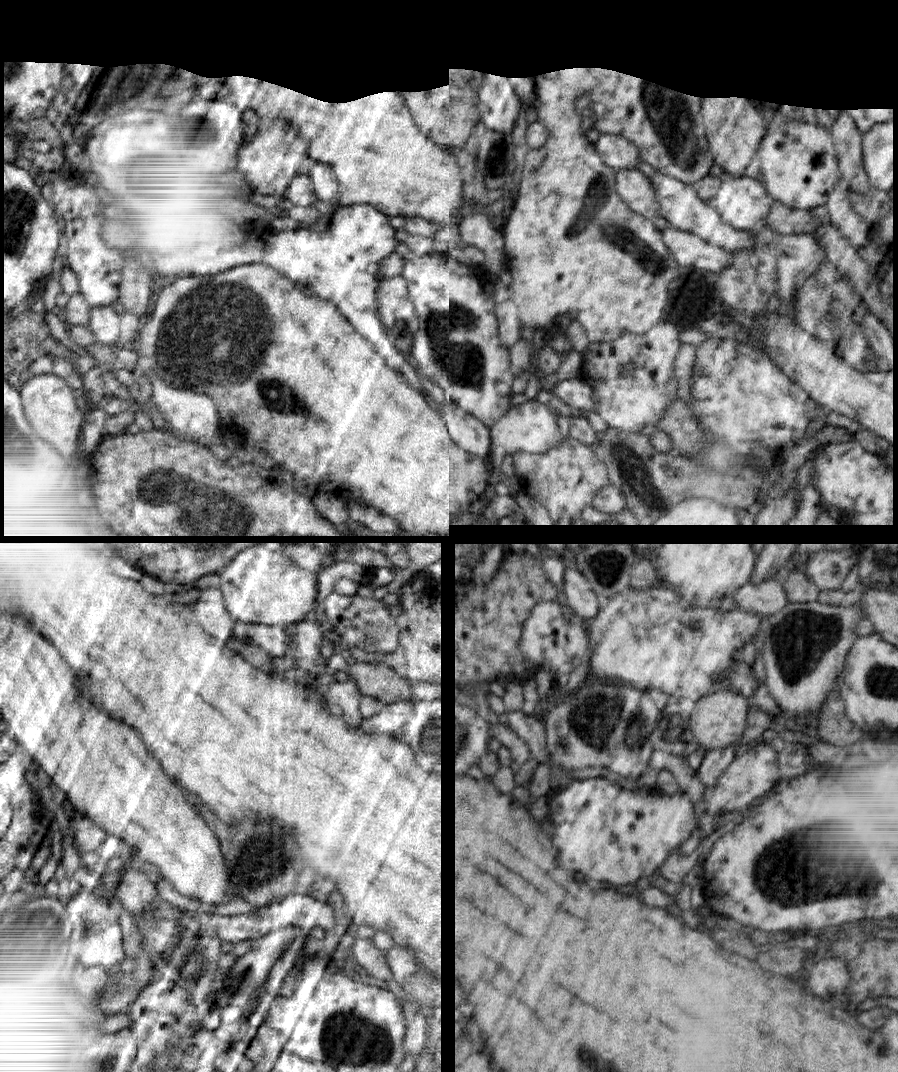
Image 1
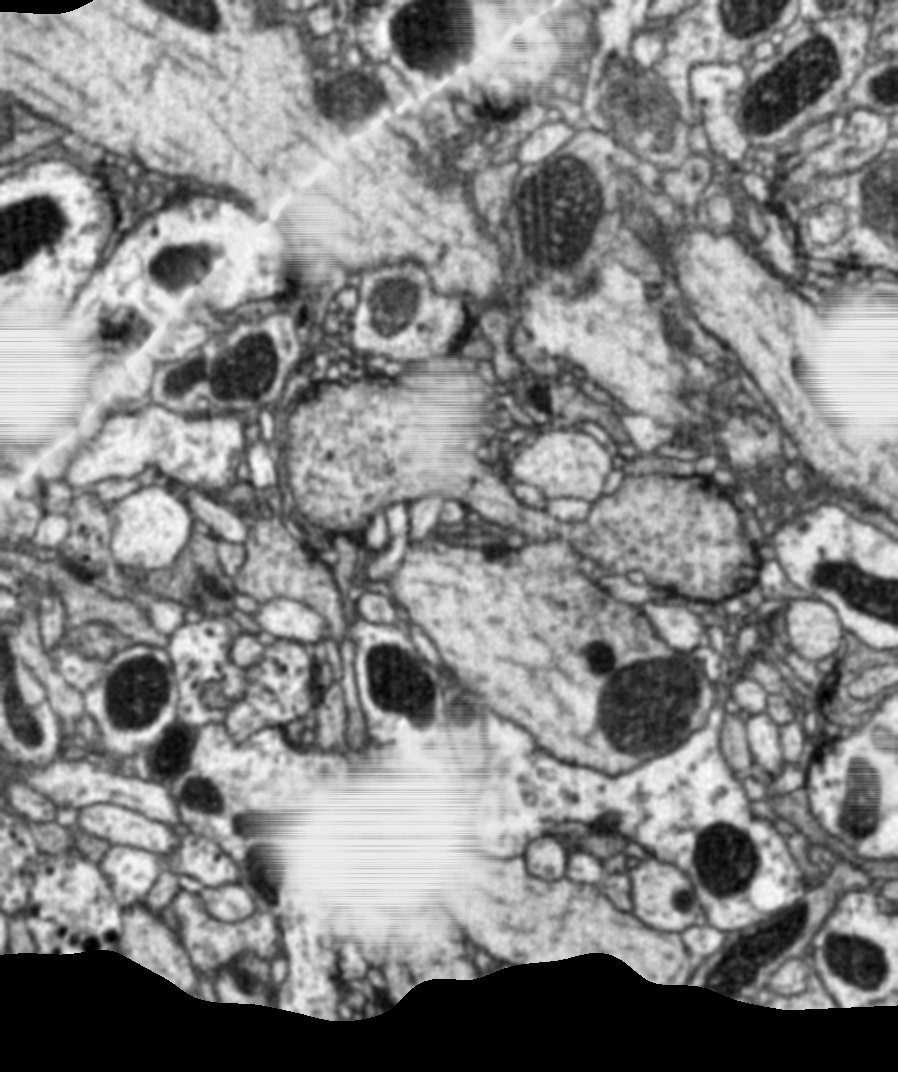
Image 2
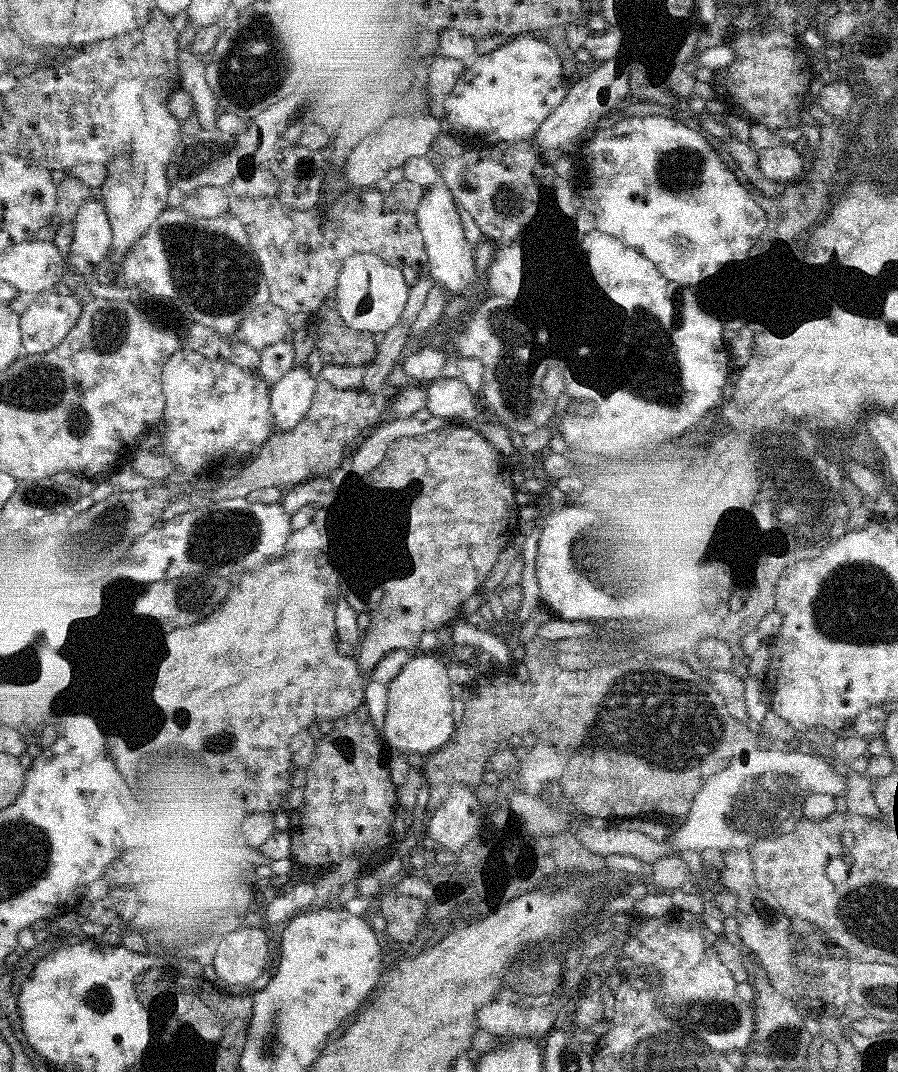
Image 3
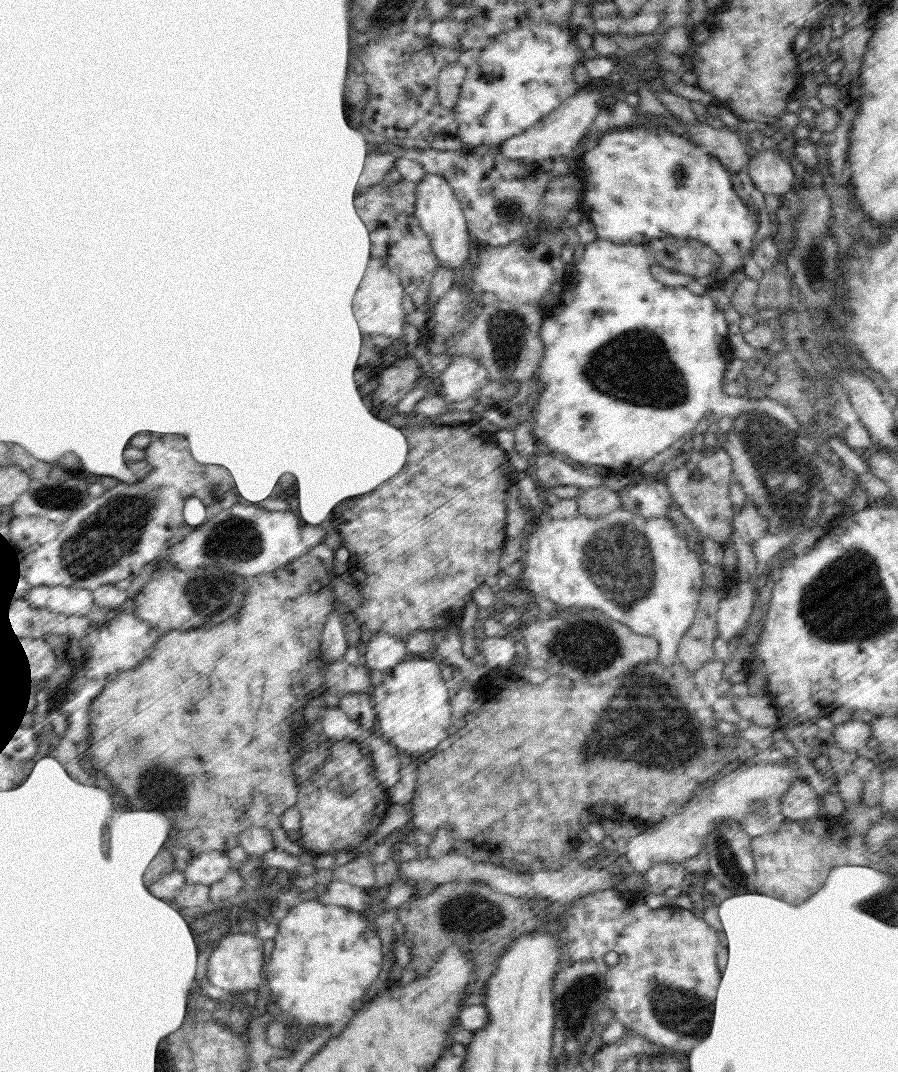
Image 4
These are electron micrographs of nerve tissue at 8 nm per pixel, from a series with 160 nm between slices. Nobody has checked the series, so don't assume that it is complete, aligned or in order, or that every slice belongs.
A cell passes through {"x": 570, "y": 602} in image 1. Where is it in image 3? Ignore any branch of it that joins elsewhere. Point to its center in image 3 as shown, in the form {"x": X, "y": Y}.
{"x": 449, "y": 398}

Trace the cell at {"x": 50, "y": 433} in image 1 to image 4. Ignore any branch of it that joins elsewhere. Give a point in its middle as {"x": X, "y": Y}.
{"x": 236, "y": 965}

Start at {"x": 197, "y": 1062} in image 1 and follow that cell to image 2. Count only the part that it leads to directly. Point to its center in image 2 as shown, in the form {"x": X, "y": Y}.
{"x": 628, "y": 103}

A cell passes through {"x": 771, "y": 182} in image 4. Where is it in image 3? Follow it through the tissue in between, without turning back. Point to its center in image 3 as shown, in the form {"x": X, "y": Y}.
{"x": 782, "y": 164}

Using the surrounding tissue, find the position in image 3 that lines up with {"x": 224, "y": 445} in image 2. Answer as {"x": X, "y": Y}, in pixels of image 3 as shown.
{"x": 458, "y": 368}

